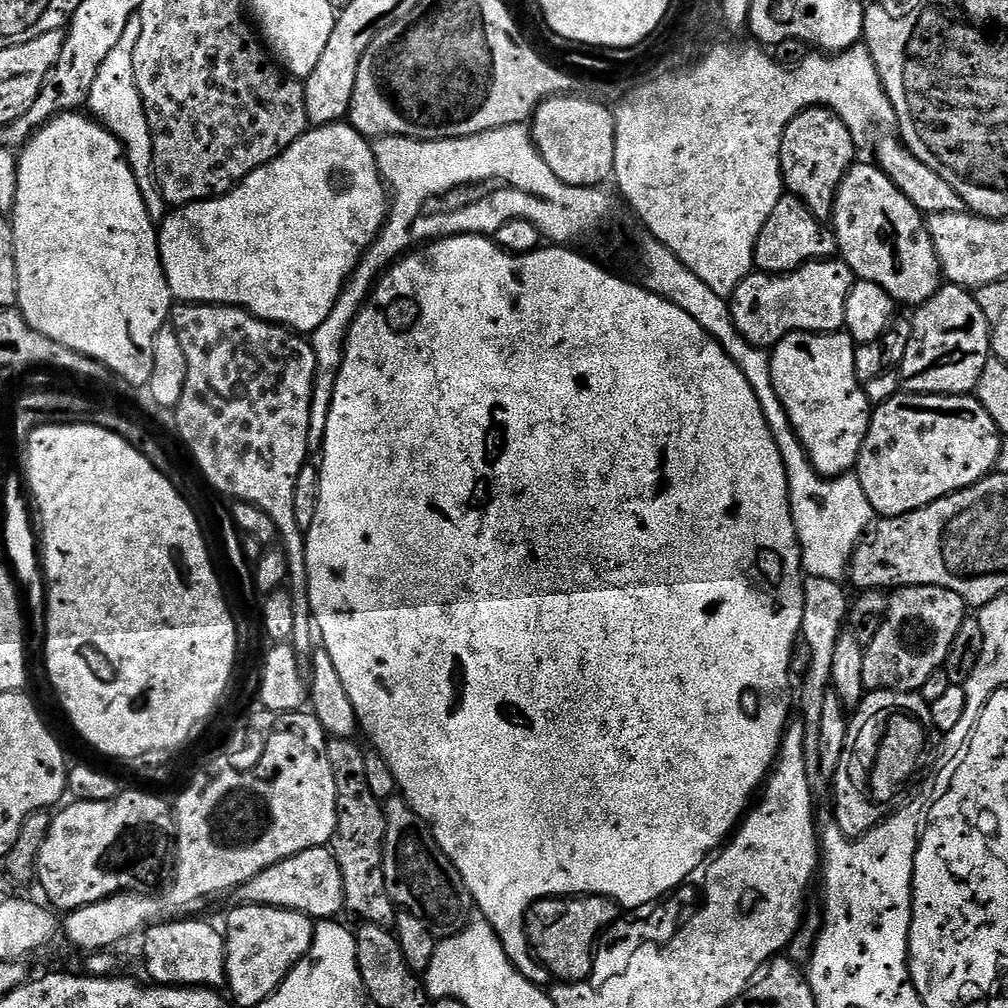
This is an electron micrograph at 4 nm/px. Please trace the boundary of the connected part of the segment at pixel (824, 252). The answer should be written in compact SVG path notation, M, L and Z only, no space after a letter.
M785 194L780 197L778 206L774 206L774 214L766 218L762 234L758 234L755 267L769 274L794 272L804 264L835 257L837 252L835 231L817 220L797 196Z

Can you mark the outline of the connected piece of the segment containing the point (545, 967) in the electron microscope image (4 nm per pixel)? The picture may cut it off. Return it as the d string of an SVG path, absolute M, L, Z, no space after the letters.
M556 892L556 898L534 898L530 904L524 904L520 936L524 936L528 960L537 964L541 973L549 972L553 981L561 984L584 982L593 975L592 958L598 937L618 918L612 912L580 912L584 899L580 892Z

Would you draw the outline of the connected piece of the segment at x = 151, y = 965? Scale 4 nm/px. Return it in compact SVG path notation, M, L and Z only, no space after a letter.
M172 918L167 922L161 922L158 924L151 925L143 933L142 939L144 939L144 964L148 967L148 972L153 976L155 983L160 986L179 986L181 988L199 988L201 986L206 988L211 988L213 990L220 990L225 987L226 984L226 958L224 957L224 941L226 939L225 933L223 931L220 932L215 928L212 924L207 924L204 920L180 920L184 918Z

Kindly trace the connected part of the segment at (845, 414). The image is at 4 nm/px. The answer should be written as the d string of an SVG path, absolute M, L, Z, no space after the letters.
M844 330L831 334L826 332L791 332L786 338L779 340L770 352L772 358L772 385L774 386L774 390L778 394L782 406L786 410L786 414L790 418L792 429L796 432L796 437L800 439L800 444L804 448L804 453L808 455L808 461L812 463L812 468L821 476L821 478L847 476L855 469L862 446L866 442L868 427L872 421L873 409L870 407L868 396L865 392L865 385L858 378L858 374L856 373L857 347L856 341Z

